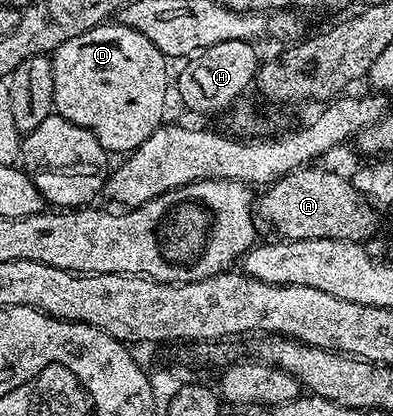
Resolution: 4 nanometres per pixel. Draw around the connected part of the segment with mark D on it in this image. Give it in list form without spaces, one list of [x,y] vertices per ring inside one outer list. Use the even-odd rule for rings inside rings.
[[[107,21],[98,27],[88,29],[88,33],[80,33],[80,37],[72,37],[72,41],[64,41],[64,45],[60,45],[52,52],[50,63],[52,85],[54,86],[53,110],[60,117],[72,121],[72,125],[80,125],[84,129],[88,129],[94,134],[96,141],[100,141],[100,145],[107,153],[135,151],[140,144],[148,141],[148,137],[152,137],[156,128],[163,126],[162,114],[166,111],[166,66],[168,66],[168,60],[165,55],[160,53],[160,49],[156,49],[156,45],[152,45],[152,41],[148,41],[148,37],[144,37],[144,33],[136,33],[136,29],[128,29],[117,21]]]

